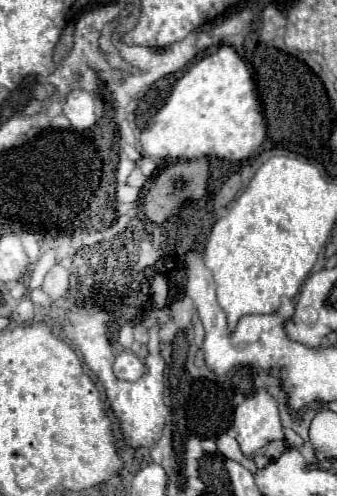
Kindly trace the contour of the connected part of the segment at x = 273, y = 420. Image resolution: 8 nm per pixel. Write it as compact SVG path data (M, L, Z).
M256 391L250 399L246 399L246 401L236 409L232 429L236 431L236 441L238 441L240 451L244 453L244 457L252 457L254 453L258 453L258 449L262 449L262 447L268 445L270 441L284 439L280 415L278 415L278 403L276 403L270 395L266 395L266 391Z

